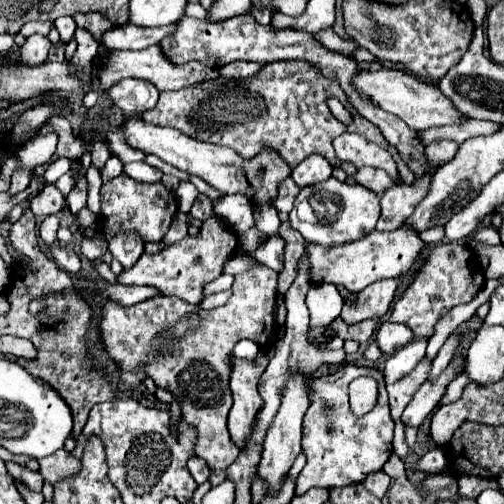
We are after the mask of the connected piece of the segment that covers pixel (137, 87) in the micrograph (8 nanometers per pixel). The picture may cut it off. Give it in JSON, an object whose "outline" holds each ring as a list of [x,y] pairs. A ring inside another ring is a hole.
{"outline":[[[122,79],[108,89],[108,97],[114,107],[122,109],[126,115],[144,113],[152,109],[158,101],[158,89],[150,85],[150,81],[138,79]]]}

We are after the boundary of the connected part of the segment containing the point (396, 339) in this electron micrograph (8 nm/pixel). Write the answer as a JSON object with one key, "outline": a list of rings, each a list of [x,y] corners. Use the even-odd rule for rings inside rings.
{"outline":[[[382,321],[374,333],[378,349],[382,351],[382,355],[392,355],[396,349],[408,345],[414,335],[410,333],[410,329],[406,329],[406,325],[398,325],[398,323],[390,323],[390,321]]]}

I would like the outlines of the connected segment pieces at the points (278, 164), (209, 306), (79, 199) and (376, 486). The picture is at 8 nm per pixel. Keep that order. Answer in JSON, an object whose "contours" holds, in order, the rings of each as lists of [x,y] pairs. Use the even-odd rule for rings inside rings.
{"contours":[[[[126,117],[122,127],[124,127],[124,139],[130,147],[140,149],[146,155],[156,155],[162,161],[166,161],[190,175],[204,179],[208,185],[212,185],[214,189],[218,189],[222,193],[242,193],[252,203],[254,201],[272,203],[276,197],[276,191],[278,191],[278,183],[290,176],[292,172],[288,163],[282,157],[278,157],[278,153],[274,153],[272,149],[266,149],[266,153],[260,153],[254,159],[242,159],[228,147],[204,143],[204,141],[198,141],[198,139],[192,139],[192,137],[180,133],[178,129],[158,127],[158,125],[146,123],[144,119]],[[260,169],[264,169],[262,177],[258,175]]],[[[227,290],[227,292],[224,291],[212,294],[200,304],[200,307],[204,310],[212,310],[216,307],[220,307],[224,305],[226,301],[228,301],[231,294],[232,294],[231,290]]],[[[80,177],[78,185],[74,187],[74,191],[70,193],[70,199],[68,199],[68,207],[72,213],[78,213],[82,207],[86,207],[86,195],[88,195],[88,185],[86,185],[86,179]]],[[[376,471],[376,473],[370,473],[366,479],[364,479],[364,485],[366,489],[376,495],[378,499],[382,499],[390,487],[390,477],[384,473],[384,471]]]]}

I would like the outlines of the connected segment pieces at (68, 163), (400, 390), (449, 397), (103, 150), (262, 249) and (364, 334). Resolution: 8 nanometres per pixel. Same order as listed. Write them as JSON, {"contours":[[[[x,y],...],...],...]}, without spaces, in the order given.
{"contours":[[[[60,158],[51,162],[41,179],[45,184],[55,183],[62,175],[71,169],[73,162],[74,158]]],[[[424,357],[414,371],[410,371],[408,375],[404,375],[402,379],[398,379],[396,383],[388,385],[388,397],[390,397],[390,409],[392,409],[392,399],[394,399],[394,411],[392,411],[392,419],[398,421],[402,411],[406,409],[406,405],[410,403],[410,397],[418,391],[418,385],[422,385],[422,381],[426,381],[430,377],[430,367],[432,361],[428,357]]],[[[464,373],[456,379],[456,381],[452,381],[450,385],[448,385],[448,391],[446,391],[446,395],[442,397],[442,401],[440,401],[440,405],[444,405],[444,403],[450,403],[450,401],[454,401],[456,397],[460,397],[462,395],[462,389],[466,387],[466,377],[464,377]]],[[[94,137],[94,141],[92,141],[92,165],[101,170],[110,157],[111,154],[105,141],[98,141],[98,137]]],[[[274,235],[274,237],[270,237],[264,245],[260,245],[256,251],[246,253],[246,255],[252,257],[254,261],[258,261],[260,265],[266,265],[266,267],[274,269],[276,273],[280,273],[280,271],[282,271],[282,265],[284,265],[282,247],[284,247],[284,241]]],[[[334,319],[330,329],[334,329],[334,333],[344,341],[354,340],[358,343],[364,343],[372,337],[376,325],[378,325],[378,321],[362,321],[358,325],[346,325],[342,319]]]]}

